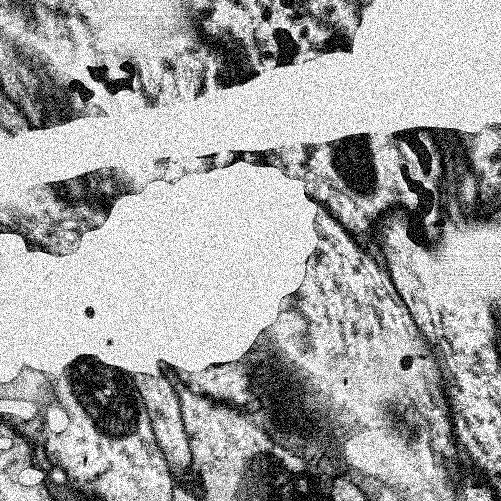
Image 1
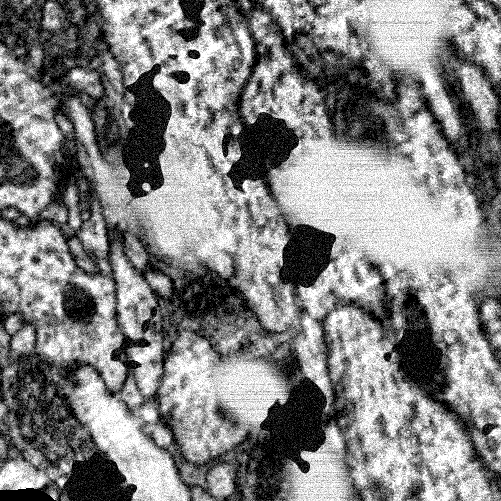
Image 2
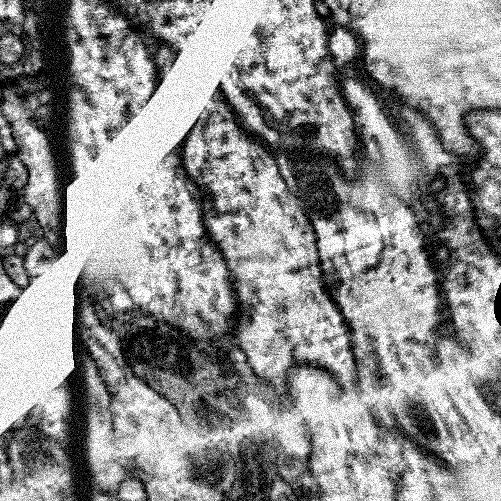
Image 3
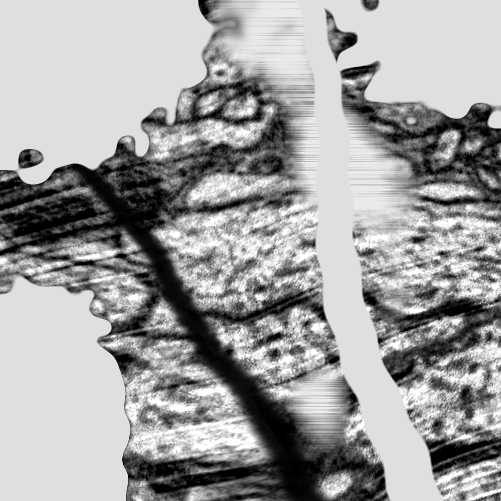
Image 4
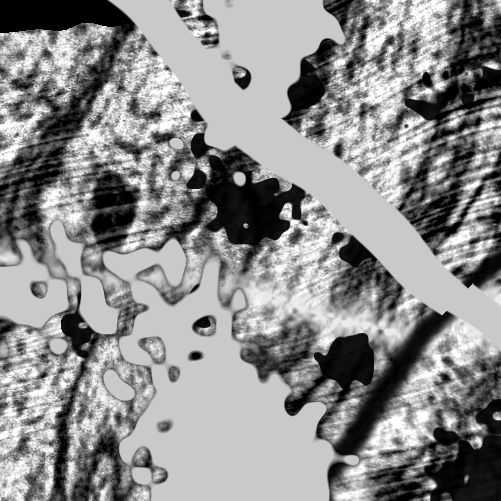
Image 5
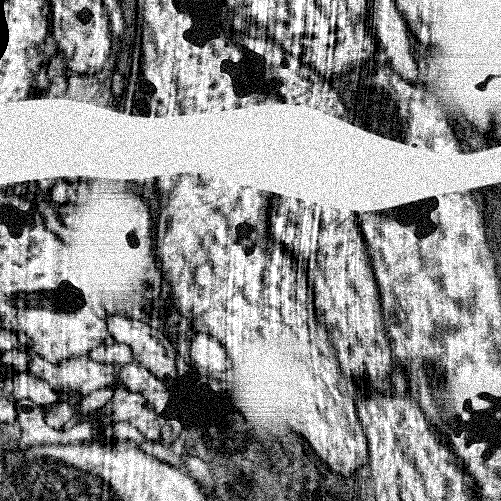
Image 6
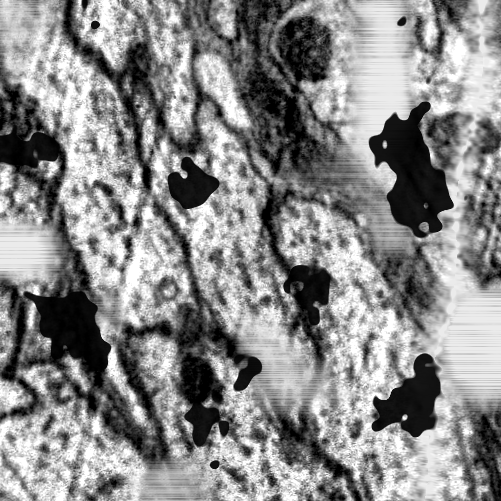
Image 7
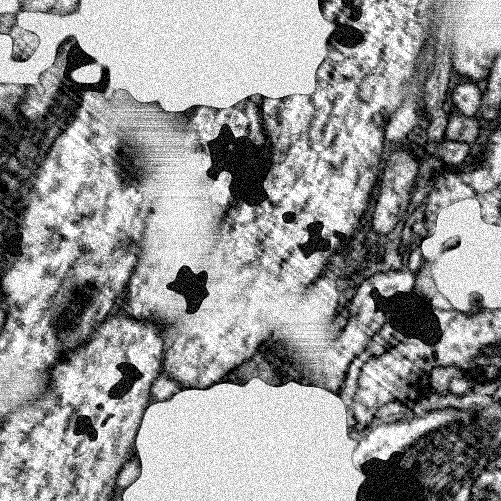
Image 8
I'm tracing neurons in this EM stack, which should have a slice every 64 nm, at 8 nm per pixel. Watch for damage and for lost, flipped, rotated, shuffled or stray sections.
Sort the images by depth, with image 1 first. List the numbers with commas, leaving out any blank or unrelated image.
1, 5, 7, 3, 2, 4, 8, 6

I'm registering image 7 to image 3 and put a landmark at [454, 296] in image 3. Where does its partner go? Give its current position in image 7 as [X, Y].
[40, 220]

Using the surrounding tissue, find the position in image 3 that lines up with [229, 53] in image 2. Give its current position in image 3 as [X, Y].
[125, 81]

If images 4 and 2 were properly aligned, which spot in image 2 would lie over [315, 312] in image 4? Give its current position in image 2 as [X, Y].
[243, 96]

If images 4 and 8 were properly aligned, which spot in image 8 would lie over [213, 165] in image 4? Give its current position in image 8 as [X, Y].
[339, 309]

